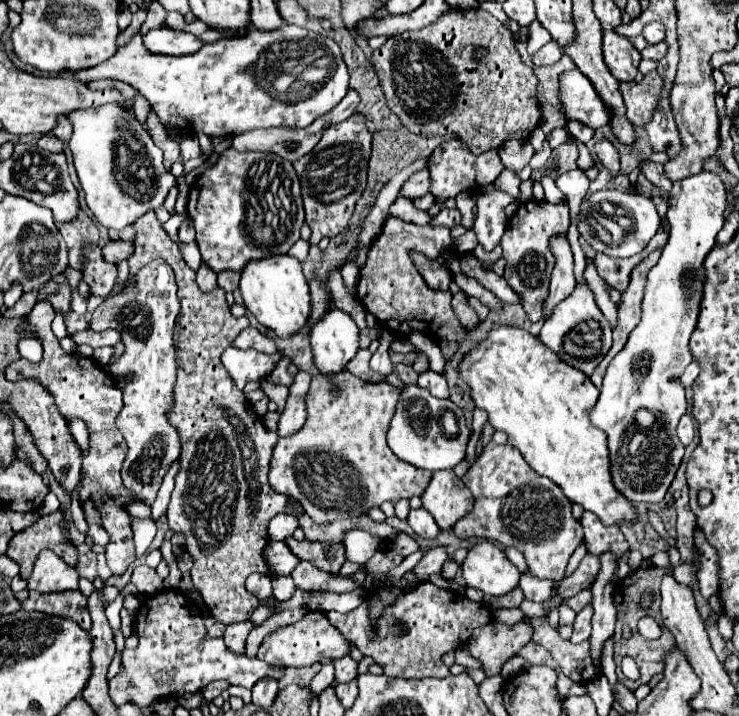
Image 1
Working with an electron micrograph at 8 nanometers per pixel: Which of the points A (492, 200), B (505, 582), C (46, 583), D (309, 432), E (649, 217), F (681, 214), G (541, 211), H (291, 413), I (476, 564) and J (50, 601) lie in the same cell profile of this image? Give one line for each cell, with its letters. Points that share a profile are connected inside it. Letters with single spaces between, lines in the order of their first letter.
A
B I
C
D
E
F
G
H
J

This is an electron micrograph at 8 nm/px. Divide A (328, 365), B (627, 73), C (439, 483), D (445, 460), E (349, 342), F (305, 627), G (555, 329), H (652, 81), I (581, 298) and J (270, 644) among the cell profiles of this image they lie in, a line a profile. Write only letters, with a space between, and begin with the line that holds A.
A E
B
C
D
F J
G I
H

